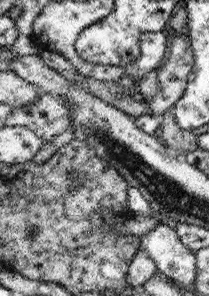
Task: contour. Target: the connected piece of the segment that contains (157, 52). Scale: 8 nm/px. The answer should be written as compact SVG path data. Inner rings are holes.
M145 31L141 35L139 47L141 48L139 59L123 68L123 76L132 76L136 81L142 80L147 74L161 68L168 52L167 36L162 31Z

